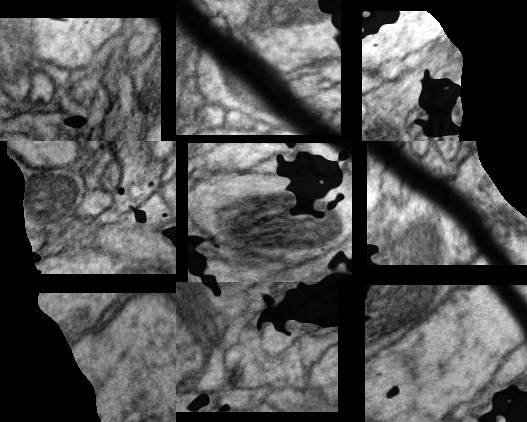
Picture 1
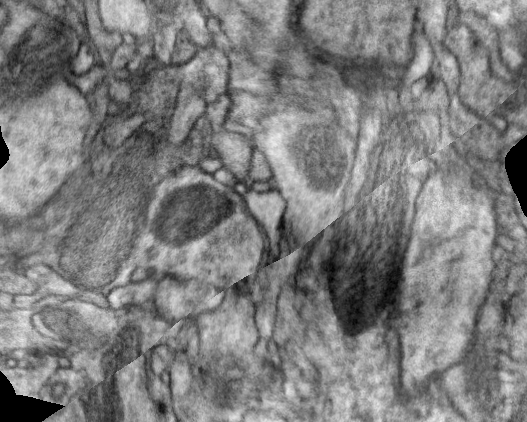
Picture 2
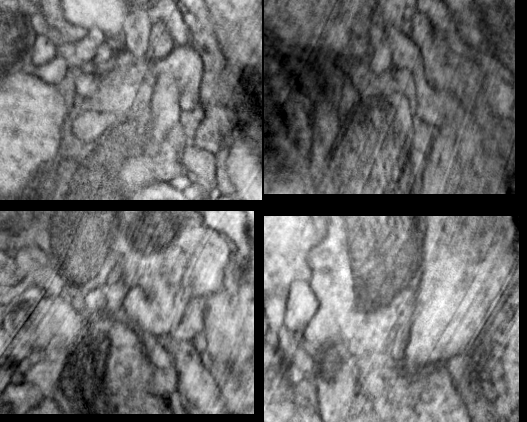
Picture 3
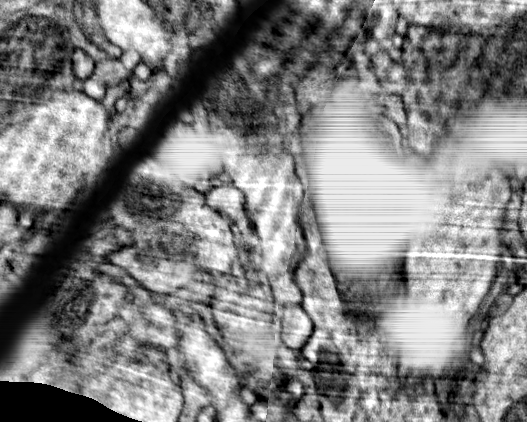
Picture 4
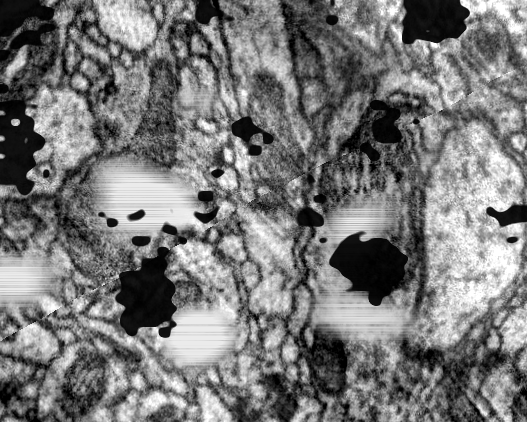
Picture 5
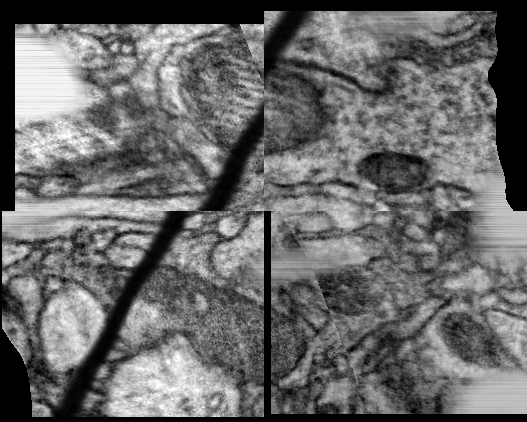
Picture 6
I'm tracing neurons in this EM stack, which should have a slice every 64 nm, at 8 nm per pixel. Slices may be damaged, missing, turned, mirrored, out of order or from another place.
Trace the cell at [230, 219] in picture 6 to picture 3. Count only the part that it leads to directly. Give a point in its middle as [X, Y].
[194, 193]

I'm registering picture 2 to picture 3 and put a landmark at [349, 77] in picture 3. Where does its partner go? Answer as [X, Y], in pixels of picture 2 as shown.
[389, 79]

